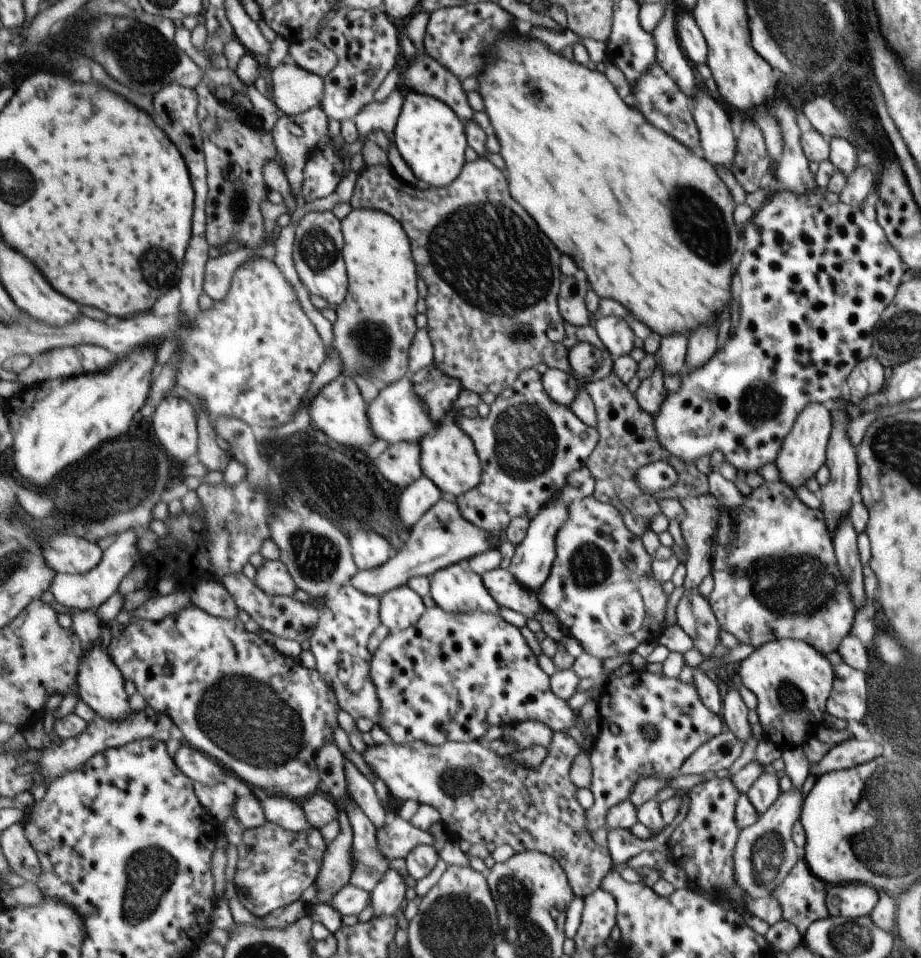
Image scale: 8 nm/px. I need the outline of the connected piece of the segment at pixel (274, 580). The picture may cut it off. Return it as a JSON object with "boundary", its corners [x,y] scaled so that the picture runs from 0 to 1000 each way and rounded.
{"boundary":[[[303,582],[301,586],[287,585],[279,594],[277,608],[293,621],[315,622],[320,620],[324,612],[320,610],[319,601],[316,601],[315,594]]]}

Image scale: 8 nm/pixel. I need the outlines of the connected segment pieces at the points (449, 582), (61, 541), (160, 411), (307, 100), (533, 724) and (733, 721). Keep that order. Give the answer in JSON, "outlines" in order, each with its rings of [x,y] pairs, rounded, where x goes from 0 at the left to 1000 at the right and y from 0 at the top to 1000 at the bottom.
{"outlines":[[[[492,588],[470,597],[465,605],[466,620],[471,630],[486,640],[541,640],[543,633],[522,604],[512,595],[503,595],[498,588]]],[[[60,559],[58,568],[48,569],[48,581],[63,598],[89,600],[103,594],[110,587],[113,574],[105,567],[85,559]]],[[[181,414],[166,432],[168,455],[188,480],[206,484],[216,470],[214,428],[197,414]]],[[[312,62],[294,72],[294,92],[300,110],[312,120],[328,120],[350,109],[352,81]]],[[[568,753],[566,756],[544,758],[545,775],[552,780],[571,782],[573,779],[585,778],[595,781],[599,762],[585,753]]],[[[792,719],[784,728],[783,747],[785,747],[785,754],[789,757],[789,762],[801,769],[807,777],[817,768],[813,755],[811,755],[812,739],[806,734],[799,720]]]]}

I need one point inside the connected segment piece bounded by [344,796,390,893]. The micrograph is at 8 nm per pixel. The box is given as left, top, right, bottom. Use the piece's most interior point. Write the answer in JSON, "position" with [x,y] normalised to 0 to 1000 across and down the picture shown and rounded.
{"position":[401,902]}

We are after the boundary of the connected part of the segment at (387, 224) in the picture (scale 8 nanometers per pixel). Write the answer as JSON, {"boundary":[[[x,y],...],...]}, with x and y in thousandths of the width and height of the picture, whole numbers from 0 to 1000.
{"boundary":[[[385,218],[371,230],[375,259],[374,268],[380,290],[375,315],[365,320],[366,333],[363,336],[363,352],[358,363],[364,366],[372,379],[375,390],[392,392],[412,403],[422,403],[431,399],[443,388],[443,365],[451,344],[451,280],[446,271],[444,249],[438,238],[423,222],[407,218]]]}

